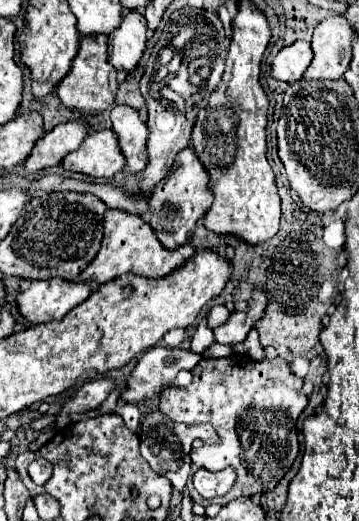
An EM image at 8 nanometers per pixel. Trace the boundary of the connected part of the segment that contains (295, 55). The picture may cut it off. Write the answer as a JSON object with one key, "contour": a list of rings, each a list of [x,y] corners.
{"contour":[[[297,40],[291,46],[285,46],[271,64],[271,76],[283,82],[295,82],[303,78],[303,72],[313,60],[313,48],[309,42]]]}

